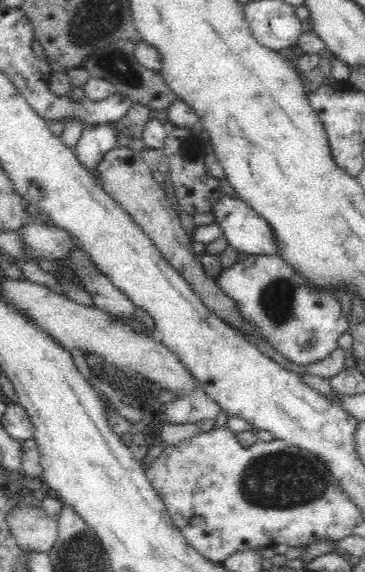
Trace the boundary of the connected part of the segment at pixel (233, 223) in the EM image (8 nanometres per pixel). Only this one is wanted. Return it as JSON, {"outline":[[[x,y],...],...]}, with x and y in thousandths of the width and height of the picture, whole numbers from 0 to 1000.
{"outline":[[[611,339],[581,358],[622,423],[663,448],[762,446],[764,420],[737,388],[655,344]]]}

